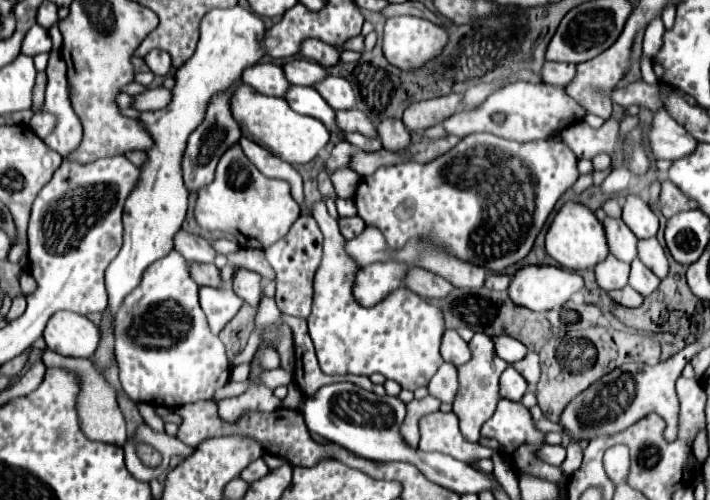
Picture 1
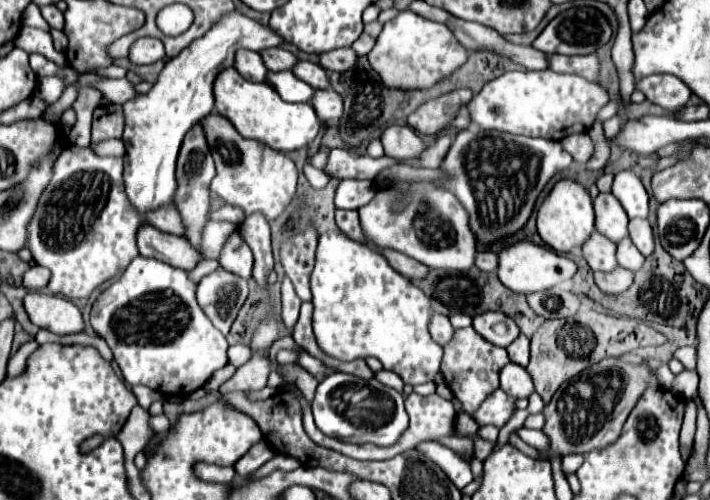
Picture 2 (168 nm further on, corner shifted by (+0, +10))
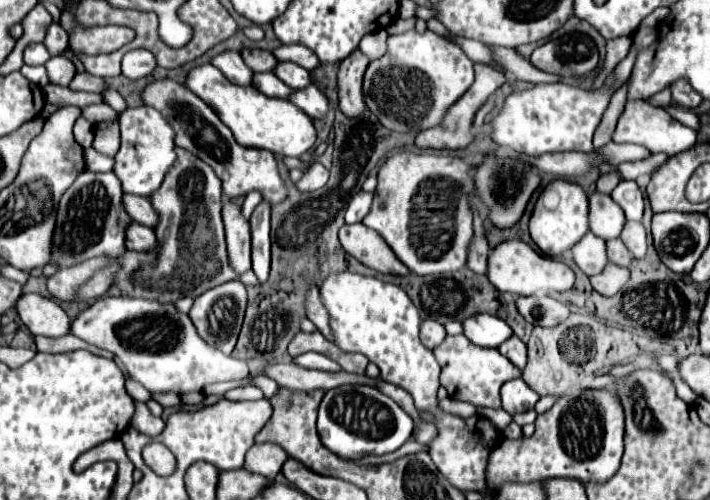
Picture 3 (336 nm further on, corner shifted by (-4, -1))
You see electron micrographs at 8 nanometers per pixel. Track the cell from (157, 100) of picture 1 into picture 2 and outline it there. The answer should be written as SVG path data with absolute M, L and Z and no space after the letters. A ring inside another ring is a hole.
M121 78L121 80L103 80L95 88L99 88L103 92L103 96L109 98L111 102L115 102L115 104L125 104L125 102L129 102L129 100L133 100L137 96L135 86L127 78Z

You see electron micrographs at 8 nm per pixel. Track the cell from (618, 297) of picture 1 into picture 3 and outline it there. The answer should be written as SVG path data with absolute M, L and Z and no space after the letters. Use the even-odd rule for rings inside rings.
M607 263L601 273L593 275L589 279L591 279L591 285L593 285L593 289L597 293L611 297L611 295L623 291L623 287L625 287L625 283L629 279L629 269L613 265L613 263Z

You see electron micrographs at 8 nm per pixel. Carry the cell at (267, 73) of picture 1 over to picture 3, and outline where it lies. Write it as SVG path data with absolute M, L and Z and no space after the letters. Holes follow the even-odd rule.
M223 51L211 59L211 65L215 65L231 83L251 85L253 71L245 65L239 51Z

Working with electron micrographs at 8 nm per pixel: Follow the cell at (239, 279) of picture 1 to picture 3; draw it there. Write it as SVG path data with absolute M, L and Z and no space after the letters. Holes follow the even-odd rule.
M233 201L223 205L223 223L227 235L227 251L229 263L233 263L235 271L241 275L251 269L251 231L249 221L241 215L241 207Z

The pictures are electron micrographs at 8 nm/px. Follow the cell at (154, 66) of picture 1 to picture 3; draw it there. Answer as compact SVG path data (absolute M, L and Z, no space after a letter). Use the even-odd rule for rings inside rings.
M145 49L129 51L123 55L123 61L121 61L121 69L127 79L143 79L143 77L151 75L151 71L155 67L157 67L157 61L155 61L153 53L145 51Z

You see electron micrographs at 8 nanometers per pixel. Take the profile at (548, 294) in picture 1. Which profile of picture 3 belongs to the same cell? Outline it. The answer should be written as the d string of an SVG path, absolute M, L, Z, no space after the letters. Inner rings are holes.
M519 239L503 241L495 249L491 249L489 261L487 261L487 277L499 291L507 291L519 297L521 295L543 295L549 291L561 293L561 291L569 291L575 283L573 271L563 261L543 257Z

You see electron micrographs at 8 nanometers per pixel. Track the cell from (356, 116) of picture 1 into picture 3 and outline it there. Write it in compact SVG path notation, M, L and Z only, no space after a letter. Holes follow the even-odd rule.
M311 83L303 89L295 89L291 95L289 95L289 101L299 107L301 111L305 111L309 117L323 117L327 113L327 99L325 95Z

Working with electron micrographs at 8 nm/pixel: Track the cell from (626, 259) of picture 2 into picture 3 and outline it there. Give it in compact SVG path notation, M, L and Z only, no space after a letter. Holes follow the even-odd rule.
M609 239L607 241L607 259L611 263L623 265L623 267L627 267L631 263L631 255L629 255L629 251L621 239Z

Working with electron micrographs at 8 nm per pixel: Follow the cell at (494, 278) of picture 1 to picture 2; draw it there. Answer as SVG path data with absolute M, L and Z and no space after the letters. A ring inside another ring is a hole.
M485 250L485 252L479 252L477 254L477 260L475 260L475 266L481 268L483 272L495 272L497 270L497 264L499 264L499 258L497 254Z

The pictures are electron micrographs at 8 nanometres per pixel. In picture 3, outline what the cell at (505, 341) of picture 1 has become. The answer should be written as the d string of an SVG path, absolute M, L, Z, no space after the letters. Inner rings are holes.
M477 313L463 321L463 335L479 347L497 347L509 339L513 331L509 331L509 325L495 315Z

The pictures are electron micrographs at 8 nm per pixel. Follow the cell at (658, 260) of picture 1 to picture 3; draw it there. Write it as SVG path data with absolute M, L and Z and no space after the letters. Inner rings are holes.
M627 221L623 231L621 231L621 241L625 243L625 247L637 257L641 259L641 255L645 255L647 251L647 239L645 239L645 227L637 221Z

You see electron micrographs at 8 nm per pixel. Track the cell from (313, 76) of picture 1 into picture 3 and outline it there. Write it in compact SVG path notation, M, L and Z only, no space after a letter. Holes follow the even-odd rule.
M243 47L241 57L251 71L273 71L273 67L277 65L277 59L273 57L271 51L257 49L257 47L253 47L253 49Z

